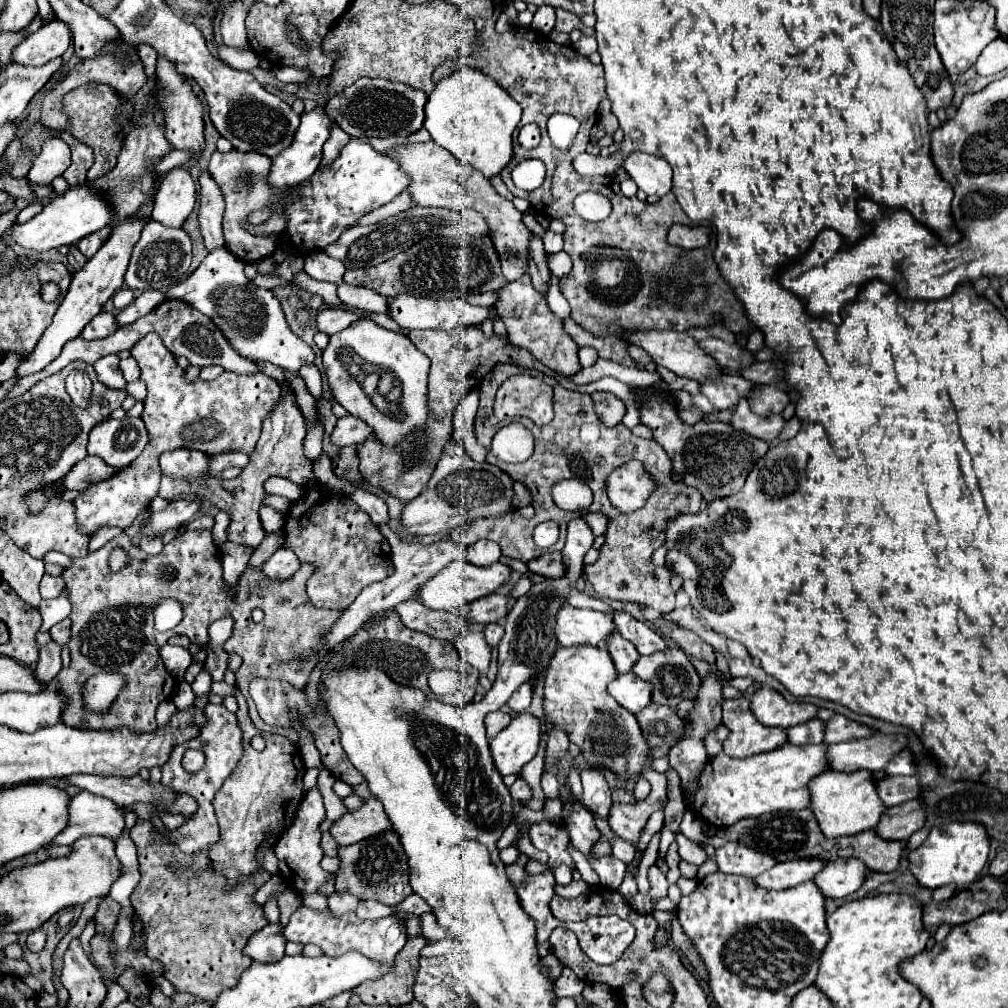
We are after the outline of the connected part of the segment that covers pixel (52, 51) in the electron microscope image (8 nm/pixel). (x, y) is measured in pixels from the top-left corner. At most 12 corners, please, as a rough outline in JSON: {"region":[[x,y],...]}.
{"region":[[54,19],[12,49],[12,63],[62,57],[70,29]]}

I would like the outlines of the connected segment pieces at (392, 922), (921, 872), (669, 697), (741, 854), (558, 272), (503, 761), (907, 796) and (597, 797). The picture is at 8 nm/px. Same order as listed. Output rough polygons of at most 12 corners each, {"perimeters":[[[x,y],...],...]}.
{"perimeters":[[[304,905],[284,937],[328,957],[358,951],[382,965],[406,945],[398,917],[327,917]],[[942,825],[906,855],[926,889],[978,879],[990,837],[982,825]],[[680,647],[642,655],[632,671],[652,701],[692,699],[700,675]],[[740,843],[722,845],[712,859],[726,875],[756,877],[774,857]],[[560,251],[548,257],[550,271],[560,279],[572,269],[570,255]],[[518,715],[490,739],[496,771],[520,777],[536,755],[540,719]],[[916,777],[876,779],[884,807],[916,799]],[[580,771],[586,807],[608,819],[610,787],[602,771]]]}

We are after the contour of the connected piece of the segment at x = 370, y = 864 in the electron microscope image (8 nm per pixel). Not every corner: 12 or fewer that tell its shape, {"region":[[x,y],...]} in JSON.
{"region":[[394,829],[340,847],[336,893],[390,907],[412,893]]}

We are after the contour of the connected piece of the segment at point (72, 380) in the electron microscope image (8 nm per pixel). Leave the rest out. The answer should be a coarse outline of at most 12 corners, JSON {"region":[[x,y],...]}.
{"region":[[82,371],[66,379],[70,399],[88,407],[92,383]]}

